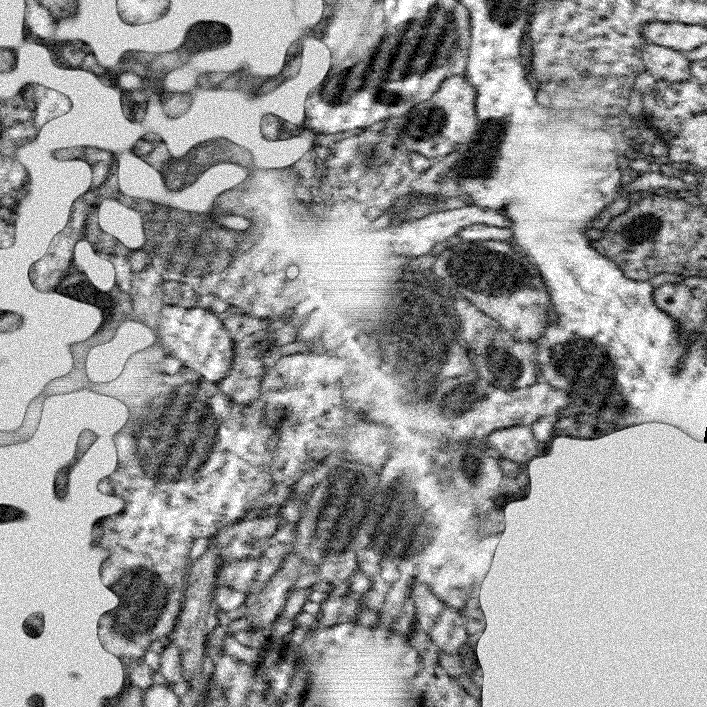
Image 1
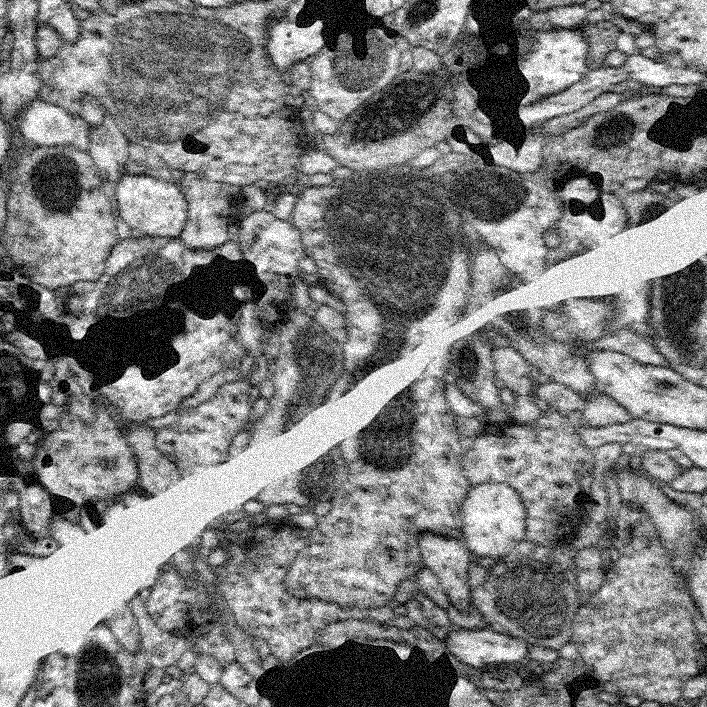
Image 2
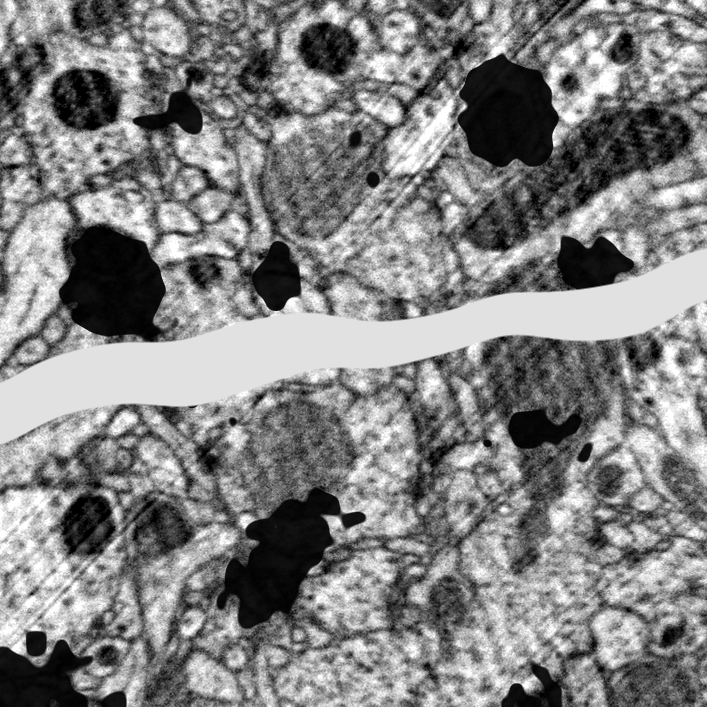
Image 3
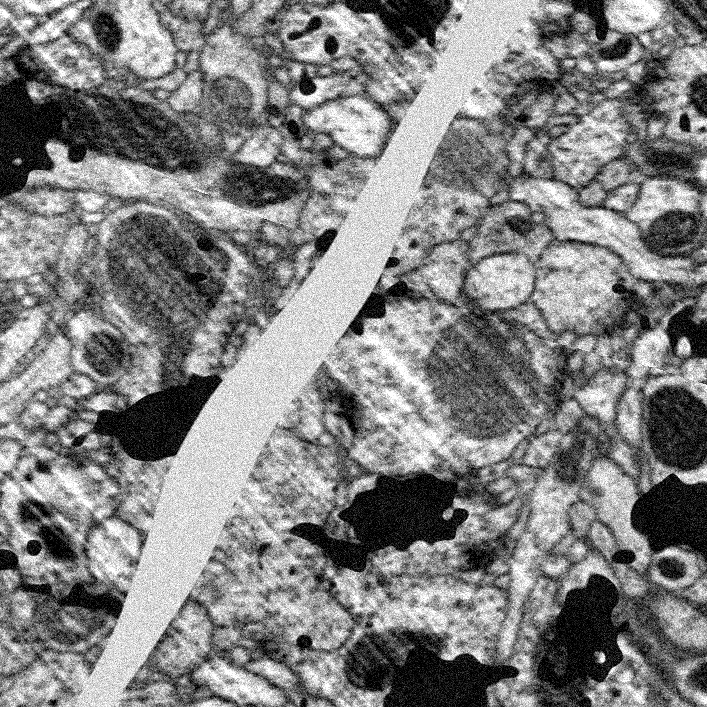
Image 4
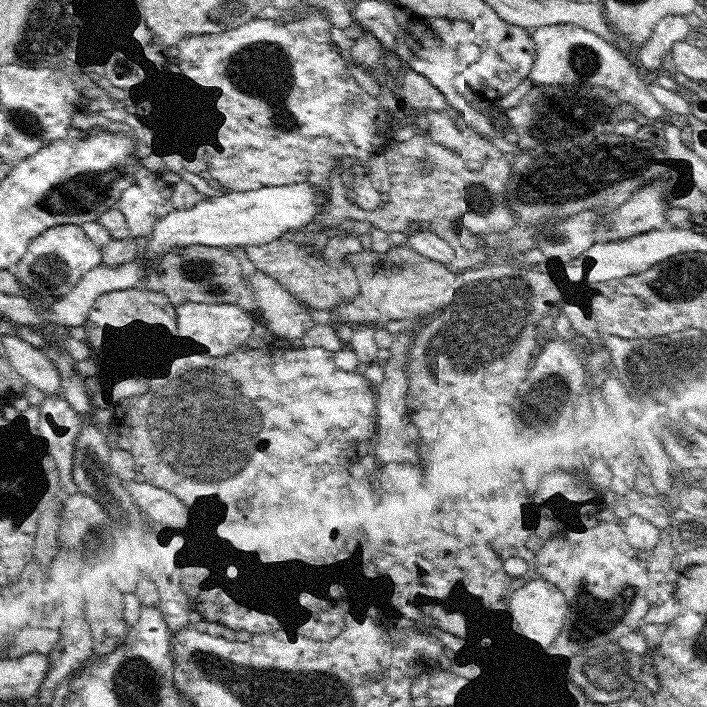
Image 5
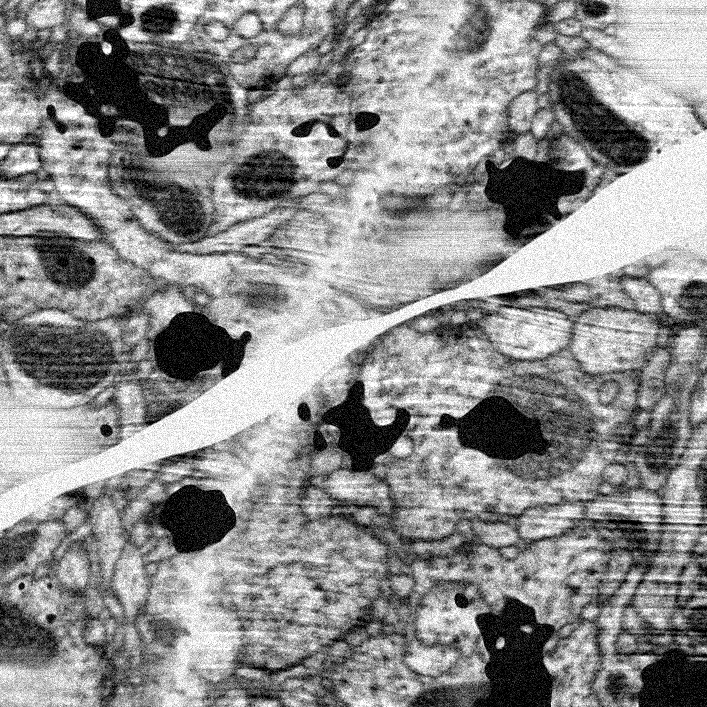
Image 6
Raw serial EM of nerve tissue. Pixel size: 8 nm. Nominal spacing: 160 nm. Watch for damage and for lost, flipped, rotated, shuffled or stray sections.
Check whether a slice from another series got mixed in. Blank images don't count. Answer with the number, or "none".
none

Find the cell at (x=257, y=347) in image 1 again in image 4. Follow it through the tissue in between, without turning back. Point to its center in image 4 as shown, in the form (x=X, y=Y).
(x=440, y=277)

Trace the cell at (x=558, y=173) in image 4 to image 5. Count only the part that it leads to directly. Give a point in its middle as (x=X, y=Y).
(x=150, y=198)

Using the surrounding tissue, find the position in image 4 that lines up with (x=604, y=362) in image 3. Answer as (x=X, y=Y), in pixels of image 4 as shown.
(x=114, y=266)

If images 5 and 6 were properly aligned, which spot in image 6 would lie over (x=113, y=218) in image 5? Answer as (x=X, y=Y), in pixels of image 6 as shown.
(x=599, y=177)

